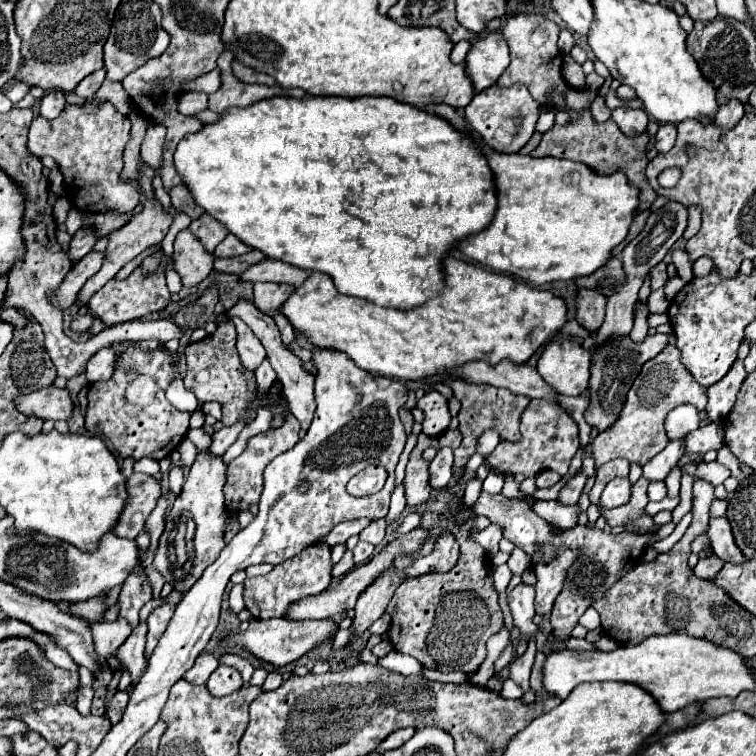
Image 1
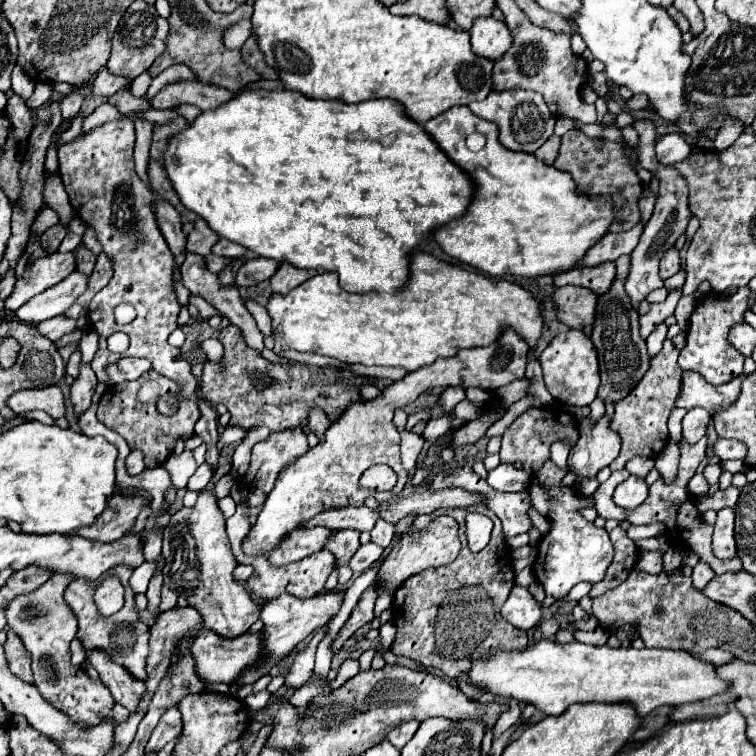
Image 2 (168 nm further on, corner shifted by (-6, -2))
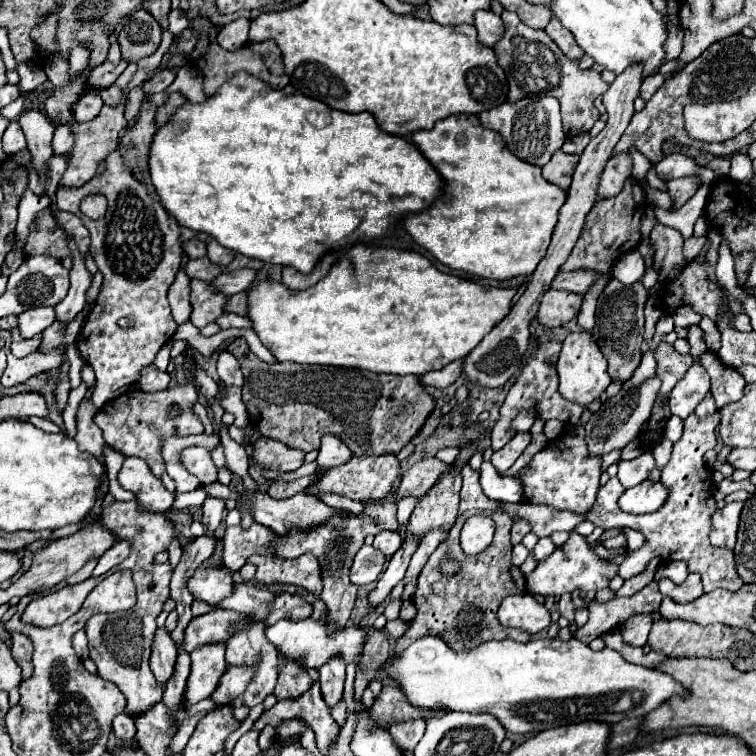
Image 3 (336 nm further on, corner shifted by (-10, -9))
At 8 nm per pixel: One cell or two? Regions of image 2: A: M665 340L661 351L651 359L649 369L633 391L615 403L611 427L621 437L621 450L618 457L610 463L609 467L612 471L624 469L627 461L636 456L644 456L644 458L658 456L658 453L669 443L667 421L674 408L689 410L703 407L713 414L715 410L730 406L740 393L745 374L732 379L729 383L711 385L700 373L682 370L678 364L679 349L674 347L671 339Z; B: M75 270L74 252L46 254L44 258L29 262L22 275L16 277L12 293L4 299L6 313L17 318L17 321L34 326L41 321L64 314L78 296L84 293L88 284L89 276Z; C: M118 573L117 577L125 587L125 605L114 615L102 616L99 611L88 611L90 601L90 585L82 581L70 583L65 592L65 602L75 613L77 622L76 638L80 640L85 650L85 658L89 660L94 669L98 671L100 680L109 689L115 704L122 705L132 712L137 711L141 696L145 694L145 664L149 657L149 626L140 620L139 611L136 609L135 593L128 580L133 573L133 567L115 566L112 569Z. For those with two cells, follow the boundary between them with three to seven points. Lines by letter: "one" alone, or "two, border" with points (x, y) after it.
A: two, border (683, 370), (682, 384), (674, 401), (675, 407)
B: two, border (74, 269), (57, 284), (34, 294), (11, 314)
C: two, border (86, 649), (98, 648), (103, 650), (125, 670), (137, 679), (144, 681)

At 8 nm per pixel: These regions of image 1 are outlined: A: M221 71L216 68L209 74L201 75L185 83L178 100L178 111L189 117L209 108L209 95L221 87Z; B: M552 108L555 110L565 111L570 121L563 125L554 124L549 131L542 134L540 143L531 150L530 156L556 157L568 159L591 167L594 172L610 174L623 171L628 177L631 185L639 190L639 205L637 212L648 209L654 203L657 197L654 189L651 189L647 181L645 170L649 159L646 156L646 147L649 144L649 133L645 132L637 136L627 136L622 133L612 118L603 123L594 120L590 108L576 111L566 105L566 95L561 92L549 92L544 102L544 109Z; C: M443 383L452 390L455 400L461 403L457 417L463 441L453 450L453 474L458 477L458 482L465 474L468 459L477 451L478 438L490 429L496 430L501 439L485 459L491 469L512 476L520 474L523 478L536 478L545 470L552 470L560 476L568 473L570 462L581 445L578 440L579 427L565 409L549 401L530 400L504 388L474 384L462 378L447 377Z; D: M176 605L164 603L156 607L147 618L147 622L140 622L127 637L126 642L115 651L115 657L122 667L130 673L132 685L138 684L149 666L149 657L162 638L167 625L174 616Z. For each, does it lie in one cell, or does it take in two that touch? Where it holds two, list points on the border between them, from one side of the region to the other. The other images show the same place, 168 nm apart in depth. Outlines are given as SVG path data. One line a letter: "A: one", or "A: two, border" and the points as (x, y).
A: two, border (183, 90), (204, 92), (208, 96)
B: one
C: two, border (530, 400), (520, 415), (518, 425), (520, 439), (516, 441), (501, 440)
D: two, border (147, 622), (144, 653), (148, 658)

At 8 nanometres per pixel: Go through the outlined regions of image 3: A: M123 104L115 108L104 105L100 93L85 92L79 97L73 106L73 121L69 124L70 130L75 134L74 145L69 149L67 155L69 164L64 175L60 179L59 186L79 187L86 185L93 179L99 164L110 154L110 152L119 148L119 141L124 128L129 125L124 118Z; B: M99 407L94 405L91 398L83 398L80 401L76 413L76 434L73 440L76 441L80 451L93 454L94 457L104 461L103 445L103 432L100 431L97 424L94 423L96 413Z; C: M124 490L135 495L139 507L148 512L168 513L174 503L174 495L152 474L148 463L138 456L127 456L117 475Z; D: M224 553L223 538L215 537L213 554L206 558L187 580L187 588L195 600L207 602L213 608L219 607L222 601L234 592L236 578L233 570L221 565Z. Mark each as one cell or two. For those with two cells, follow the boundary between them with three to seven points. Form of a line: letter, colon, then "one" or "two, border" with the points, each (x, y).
A: two, border (103, 104), (93, 118), (82, 122), (72, 122)
B: one
C: one
D: one

